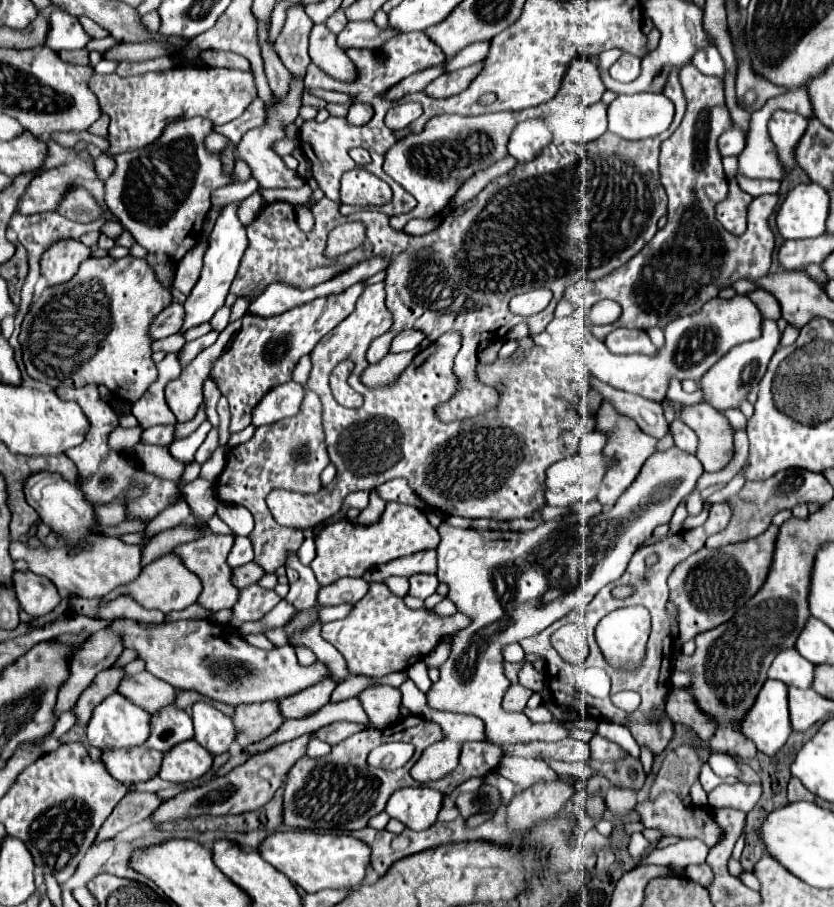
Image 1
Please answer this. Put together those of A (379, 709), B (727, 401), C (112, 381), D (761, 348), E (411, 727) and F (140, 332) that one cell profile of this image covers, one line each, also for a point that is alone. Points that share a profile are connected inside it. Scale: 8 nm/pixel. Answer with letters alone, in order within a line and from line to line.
A
B D
C F
E

